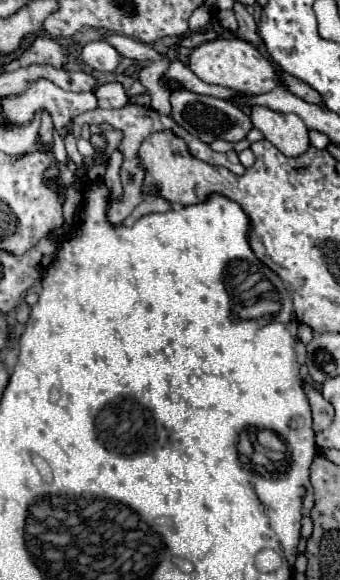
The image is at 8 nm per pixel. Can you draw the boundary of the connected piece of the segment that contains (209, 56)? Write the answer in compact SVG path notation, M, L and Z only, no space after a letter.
M215 39L215 41L201 43L189 55L189 69L205 83L223 85L223 87L229 87L241 93L251 93L251 95L269 93L279 83L271 63L253 45L241 39Z

